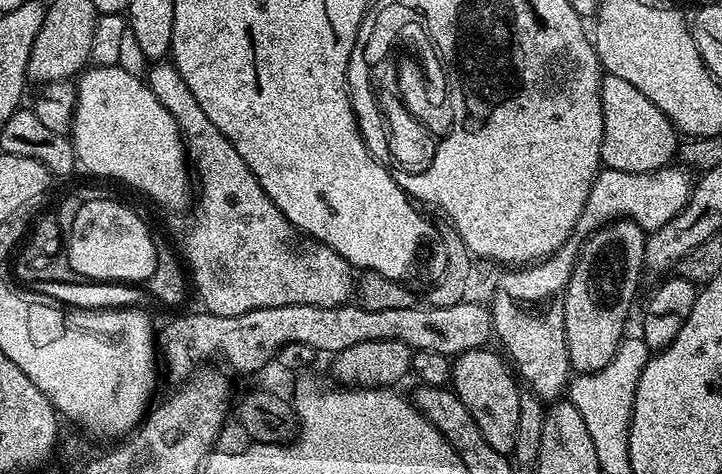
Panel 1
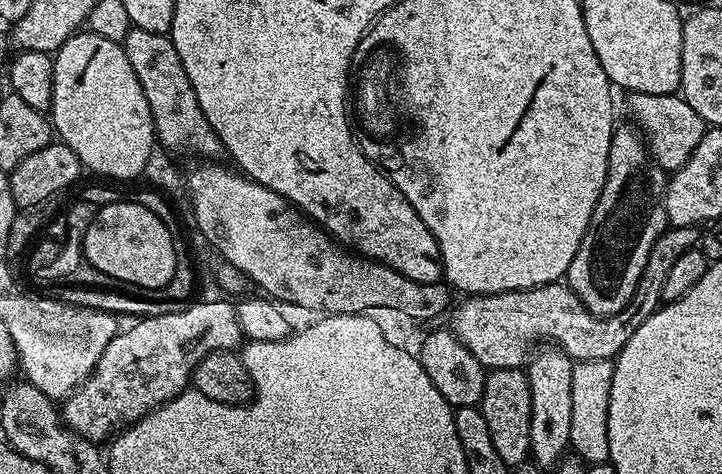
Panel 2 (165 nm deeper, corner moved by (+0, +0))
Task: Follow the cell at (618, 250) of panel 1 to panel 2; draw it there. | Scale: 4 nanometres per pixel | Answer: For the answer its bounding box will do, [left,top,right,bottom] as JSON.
[566,123,669,316]

